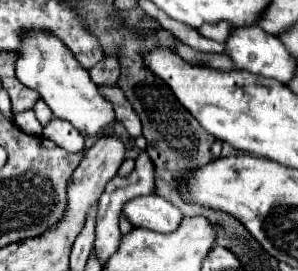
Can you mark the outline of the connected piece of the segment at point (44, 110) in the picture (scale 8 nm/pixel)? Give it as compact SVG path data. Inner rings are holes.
M37 100L37 104L33 106L33 112L37 114L37 120L43 124L43 126L47 126L47 122L53 118L53 114L51 114L51 108L43 102L43 100Z

